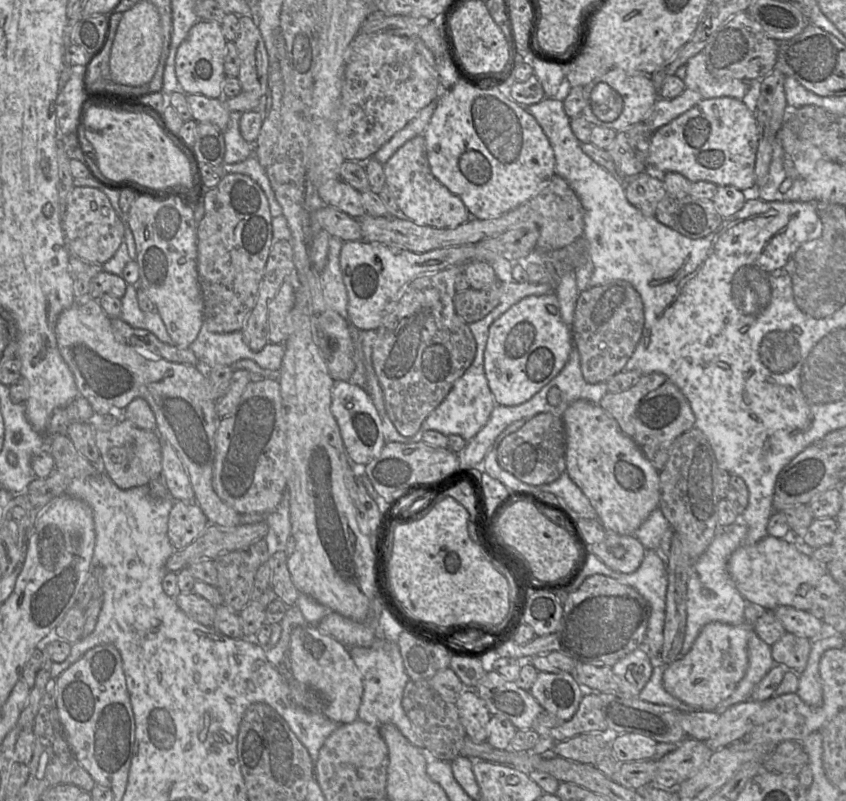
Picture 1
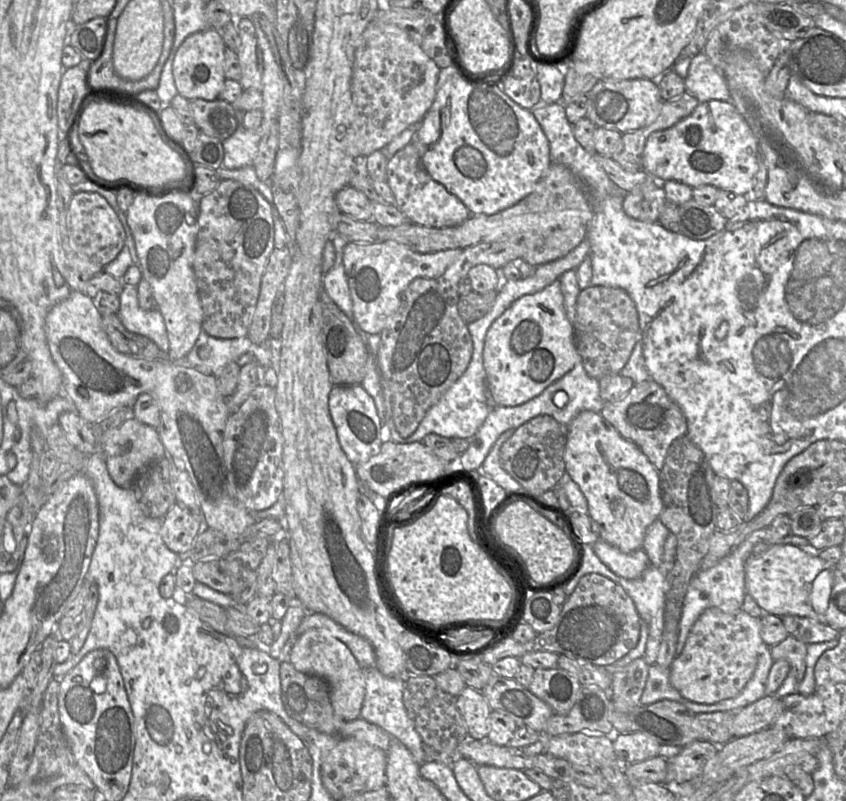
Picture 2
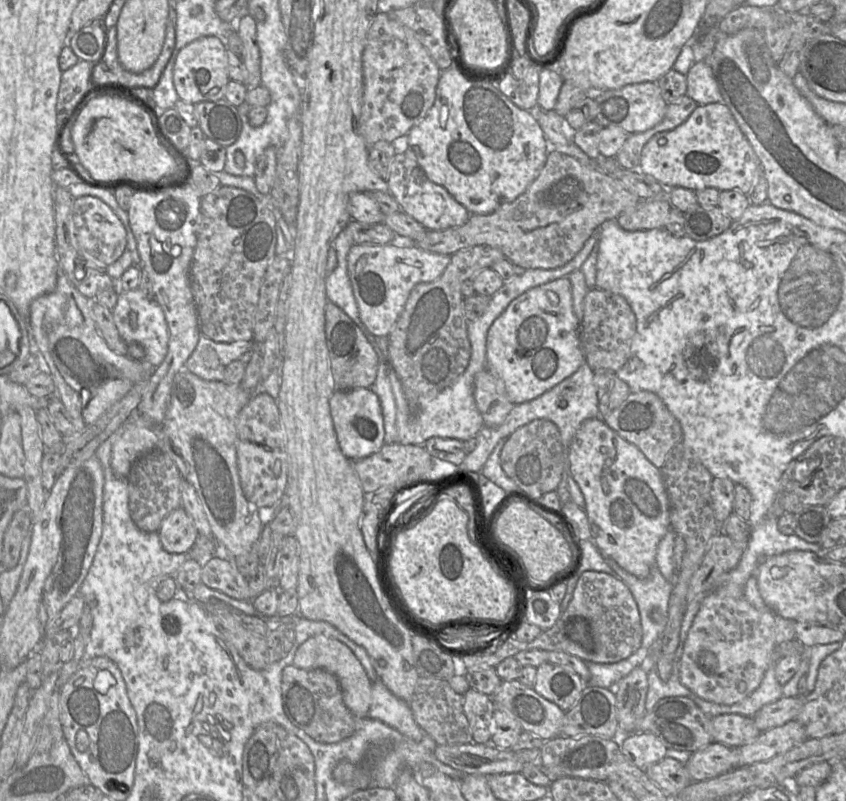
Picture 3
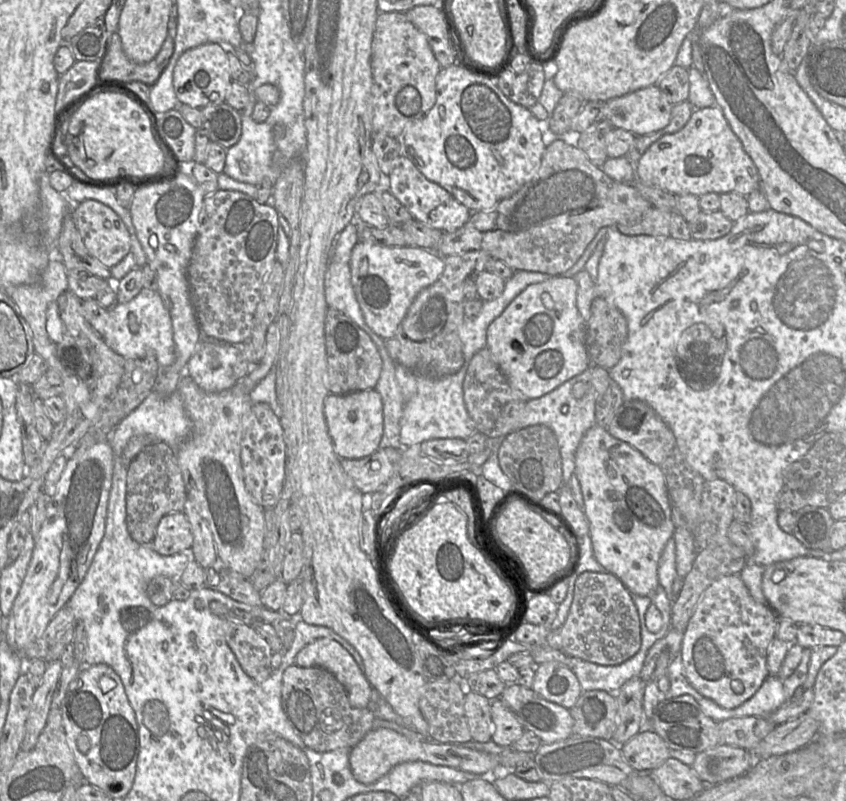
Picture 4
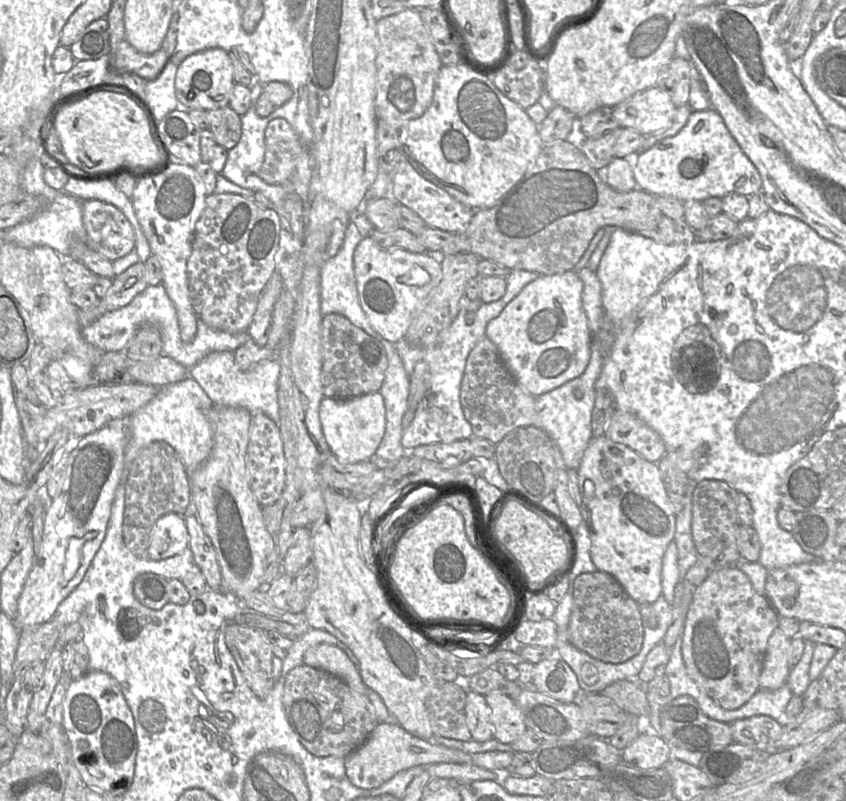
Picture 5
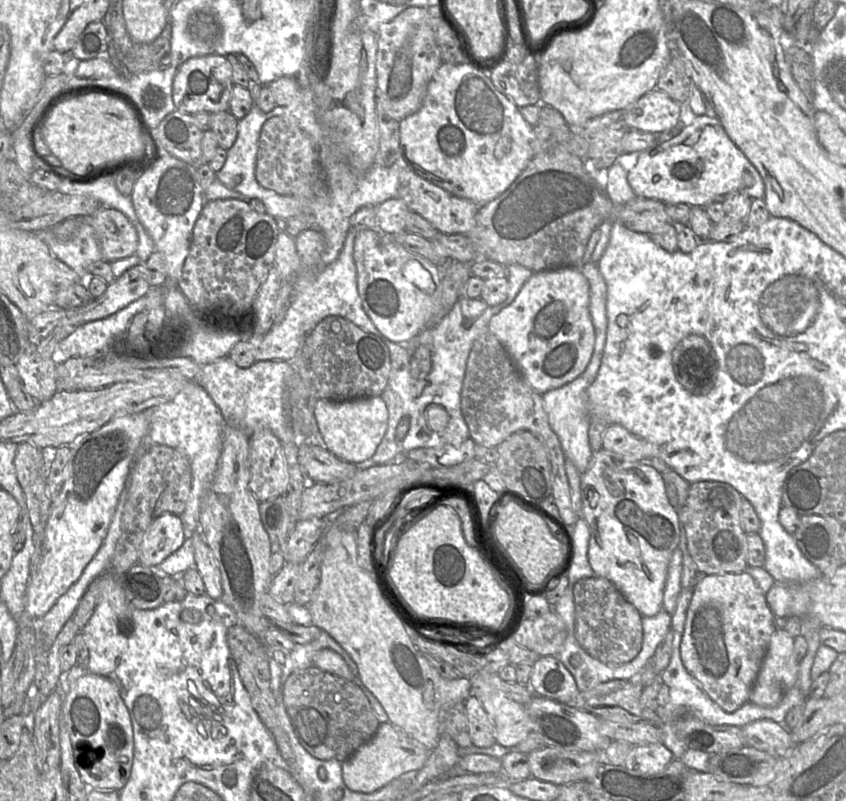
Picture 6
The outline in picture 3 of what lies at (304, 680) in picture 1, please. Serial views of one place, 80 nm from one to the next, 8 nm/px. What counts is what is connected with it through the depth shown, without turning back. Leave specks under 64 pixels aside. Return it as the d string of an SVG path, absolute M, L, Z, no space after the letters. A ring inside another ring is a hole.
M323 635L308 638L297 649L293 664L301 669L325 669L336 676L349 711L357 718L368 717L372 699L372 682L353 652L342 642Z

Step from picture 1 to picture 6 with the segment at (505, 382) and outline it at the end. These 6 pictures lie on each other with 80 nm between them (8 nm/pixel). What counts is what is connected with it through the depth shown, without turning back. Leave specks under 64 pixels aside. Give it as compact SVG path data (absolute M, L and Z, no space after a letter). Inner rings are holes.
M581 267L534 272L513 302L488 324L488 331L505 347L524 380L537 393L562 387L587 368L595 346L589 311L590 286Z

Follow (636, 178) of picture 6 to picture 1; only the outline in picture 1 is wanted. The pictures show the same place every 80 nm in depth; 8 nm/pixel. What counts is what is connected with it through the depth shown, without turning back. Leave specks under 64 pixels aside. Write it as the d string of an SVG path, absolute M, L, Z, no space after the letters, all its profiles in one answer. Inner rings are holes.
M702 99L651 137L648 165L662 172L677 172L691 182L708 181L717 186L733 186L741 191L757 186L755 173L758 150L755 114L739 99Z

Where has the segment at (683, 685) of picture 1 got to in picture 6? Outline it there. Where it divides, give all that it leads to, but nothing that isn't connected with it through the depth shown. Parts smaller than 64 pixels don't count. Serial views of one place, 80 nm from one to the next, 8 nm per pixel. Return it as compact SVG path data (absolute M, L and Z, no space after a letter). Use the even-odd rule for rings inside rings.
M750 574L702 575L694 585L686 612L680 644L682 663L720 708L733 712L748 702L776 629L766 594Z

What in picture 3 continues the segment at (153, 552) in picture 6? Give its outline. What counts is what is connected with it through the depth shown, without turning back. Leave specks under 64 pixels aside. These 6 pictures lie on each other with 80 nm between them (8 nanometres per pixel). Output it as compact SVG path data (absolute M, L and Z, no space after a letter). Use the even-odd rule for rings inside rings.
M182 507L167 514L157 532L163 549L168 553L187 554L198 537L192 518Z

